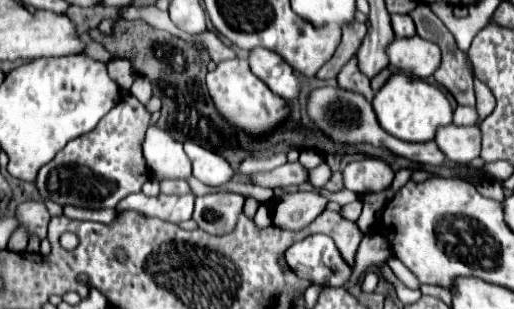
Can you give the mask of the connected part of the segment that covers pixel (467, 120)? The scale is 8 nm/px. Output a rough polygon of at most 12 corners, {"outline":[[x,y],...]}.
{"outline":[[457,106],[453,124],[473,126],[477,108]]}

